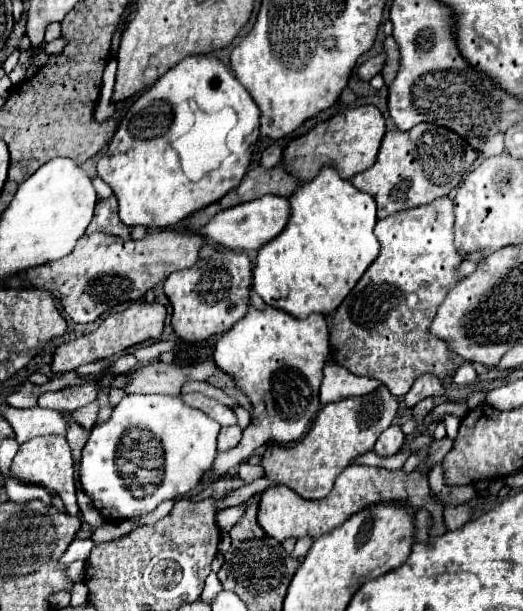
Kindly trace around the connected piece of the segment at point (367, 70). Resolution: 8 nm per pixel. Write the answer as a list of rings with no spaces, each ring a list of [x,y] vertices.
[[[378,54],[366,62],[362,62],[358,68],[356,68],[356,74],[360,80],[370,80],[372,76],[376,76],[380,70],[382,70],[382,64],[384,64],[384,54]]]

